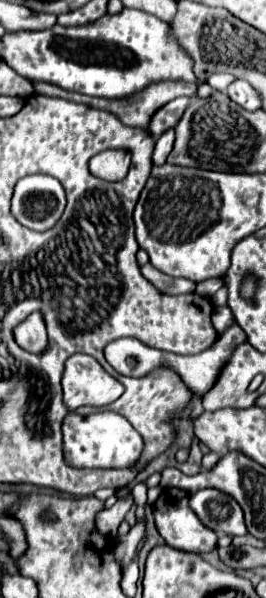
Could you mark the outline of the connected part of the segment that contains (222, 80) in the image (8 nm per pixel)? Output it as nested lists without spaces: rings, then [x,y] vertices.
[[[214,73],[208,77],[208,85],[214,89],[214,91],[224,91],[228,83],[232,83],[234,77],[230,73]]]

